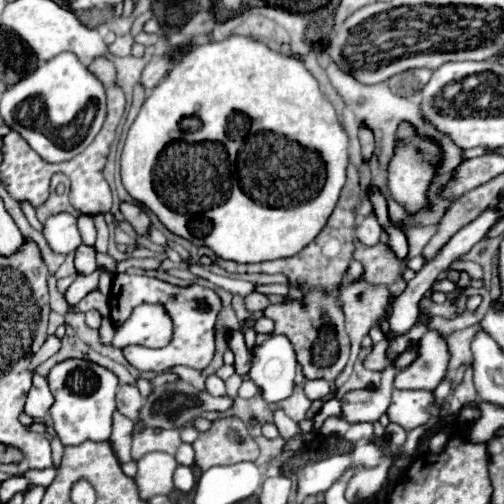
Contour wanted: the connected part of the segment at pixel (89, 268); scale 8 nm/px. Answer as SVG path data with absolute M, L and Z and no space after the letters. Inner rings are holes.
M81 244L75 252L75 268L79 274L91 274L97 264L95 264L95 248L93 246L87 246L87 244Z

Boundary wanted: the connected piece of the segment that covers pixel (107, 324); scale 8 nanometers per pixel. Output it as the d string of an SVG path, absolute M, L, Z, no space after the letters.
M103 318L103 324L101 324L99 332L101 332L101 340L103 340L105 344L111 344L113 334L115 334L115 324L113 324L113 320L111 320L111 318Z

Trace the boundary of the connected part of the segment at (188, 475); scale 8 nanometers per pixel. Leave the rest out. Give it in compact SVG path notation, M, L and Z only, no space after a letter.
M177 466L175 474L173 474L173 482L175 488L181 492L191 492L195 486L195 478L193 478L193 470L189 466Z

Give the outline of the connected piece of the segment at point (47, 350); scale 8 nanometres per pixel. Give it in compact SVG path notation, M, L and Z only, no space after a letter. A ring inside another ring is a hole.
M49 336L49 338L45 340L45 344L41 346L41 350L31 358L31 362L29 362L29 372L35 372L35 368L37 368L41 362L45 362L49 356L53 356L59 348L61 348L61 340L59 340L57 336Z

